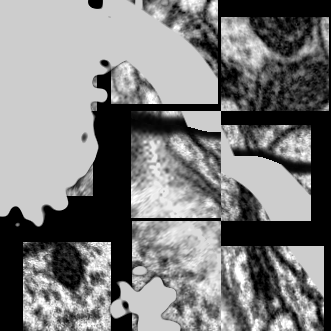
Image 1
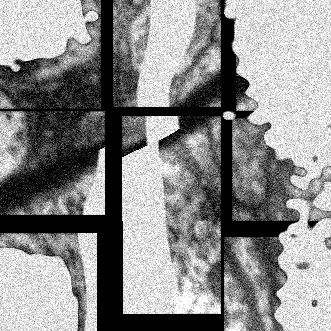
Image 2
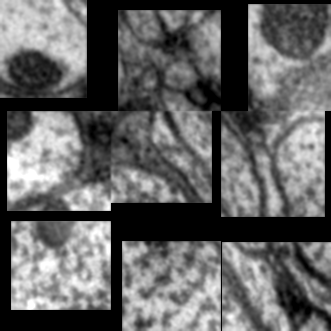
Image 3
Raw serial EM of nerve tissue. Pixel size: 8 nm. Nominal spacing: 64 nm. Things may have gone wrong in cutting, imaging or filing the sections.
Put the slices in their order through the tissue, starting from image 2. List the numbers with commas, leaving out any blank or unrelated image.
2, 1, 3

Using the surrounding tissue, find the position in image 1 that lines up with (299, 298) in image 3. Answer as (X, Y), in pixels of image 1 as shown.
(272, 286)

